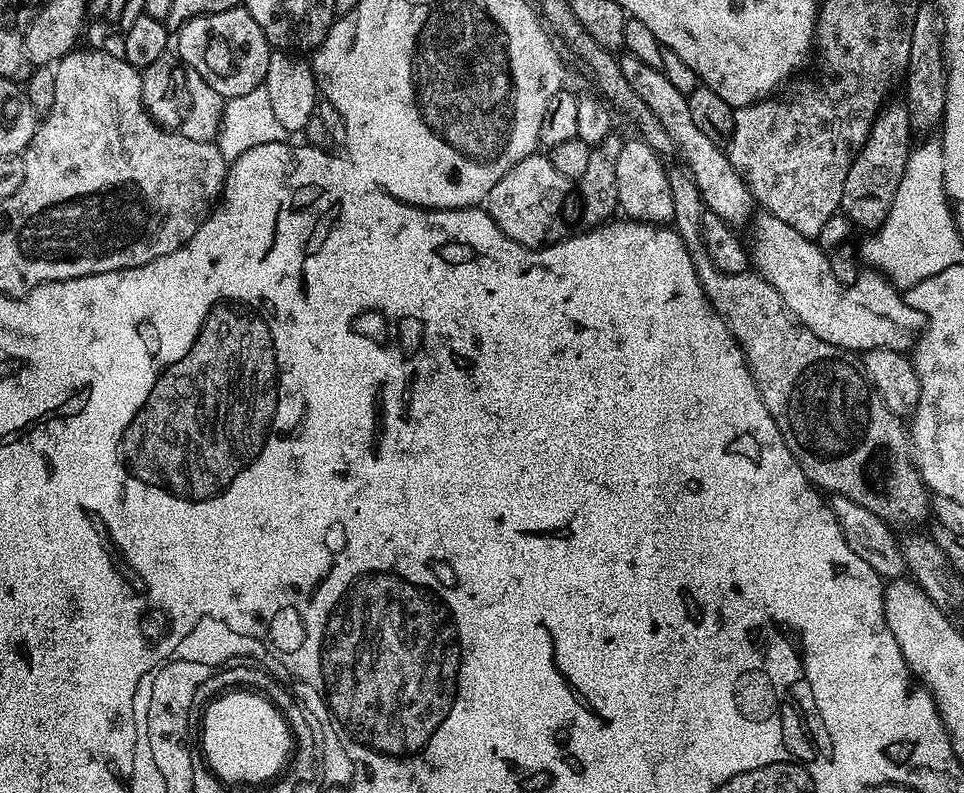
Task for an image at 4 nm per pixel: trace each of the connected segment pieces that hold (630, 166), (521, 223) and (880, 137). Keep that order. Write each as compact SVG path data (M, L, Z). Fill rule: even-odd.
M639 138L625 139L620 145L616 161L614 162L614 178L618 186L618 198L616 199L619 211L629 220L639 220L641 224L654 224L657 226L668 226L674 220L674 201L671 198L671 182L669 173L664 170L662 157L646 142Z
M533 154L519 160L490 190L486 211L492 221L514 242L525 248L538 248L553 239L552 231L560 220L560 211L568 200L568 181L548 161L547 155Z
M900 100L885 103L877 112L866 142L854 155L842 188L841 213L855 227L875 229L889 212L898 183L905 174L906 162L912 149L910 134L912 135L912 127L907 105Z

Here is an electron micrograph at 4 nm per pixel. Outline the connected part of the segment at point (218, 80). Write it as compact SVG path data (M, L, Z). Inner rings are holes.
M242 6L214 15L196 16L188 20L176 36L184 66L198 72L223 99L241 97L263 85L272 48L254 18Z

